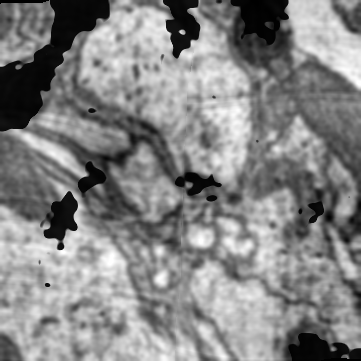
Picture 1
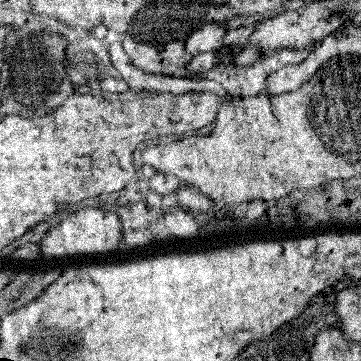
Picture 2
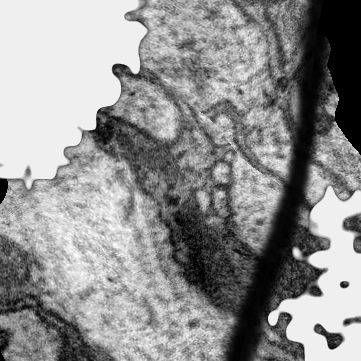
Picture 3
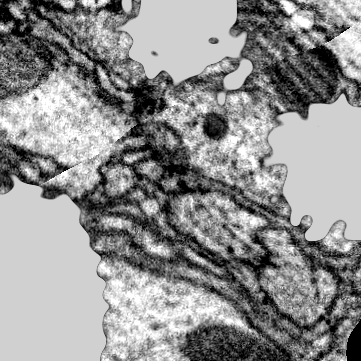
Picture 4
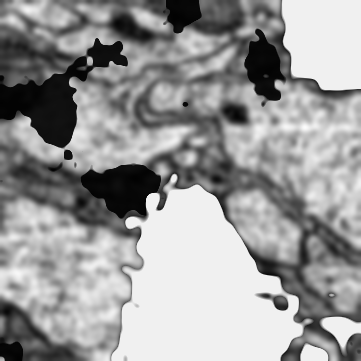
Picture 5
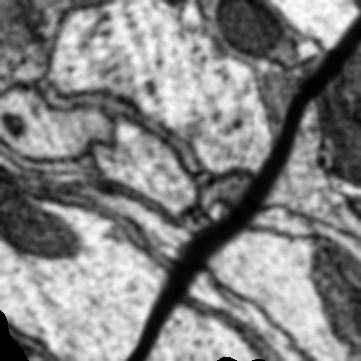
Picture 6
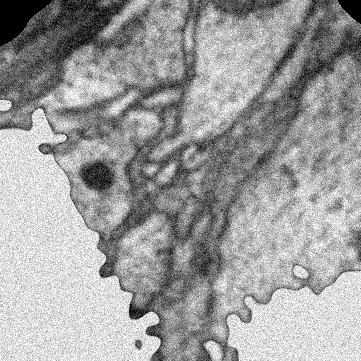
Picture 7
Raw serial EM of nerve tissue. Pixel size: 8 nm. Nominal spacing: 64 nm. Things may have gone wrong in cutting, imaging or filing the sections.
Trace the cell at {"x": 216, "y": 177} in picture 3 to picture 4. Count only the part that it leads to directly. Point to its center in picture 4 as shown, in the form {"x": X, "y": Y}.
{"x": 151, "y": 168}

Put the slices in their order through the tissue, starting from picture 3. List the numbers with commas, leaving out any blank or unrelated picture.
3, 2, 5, 7, 4, 6, 1

